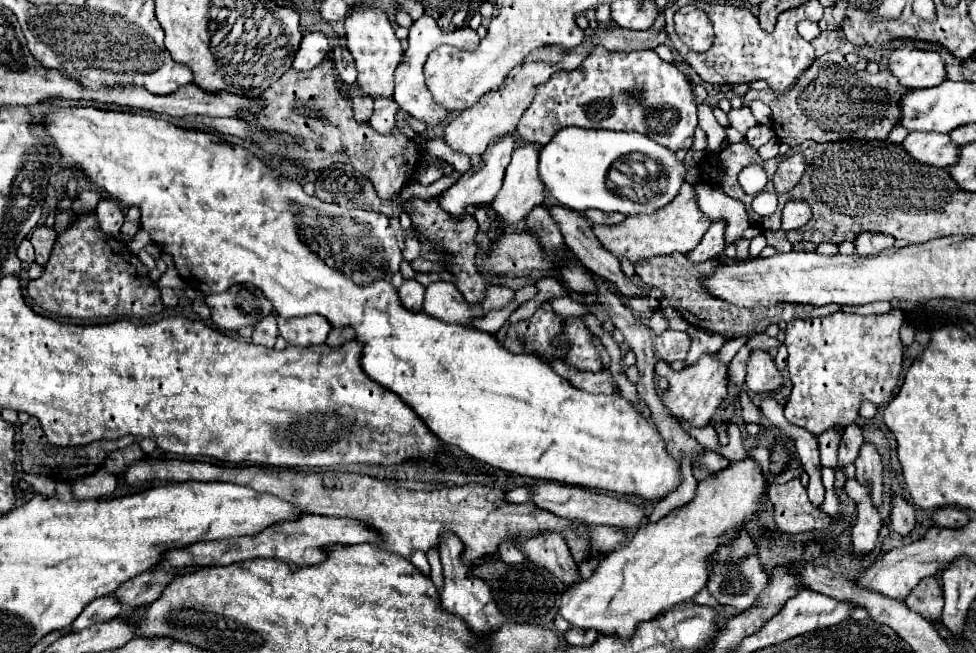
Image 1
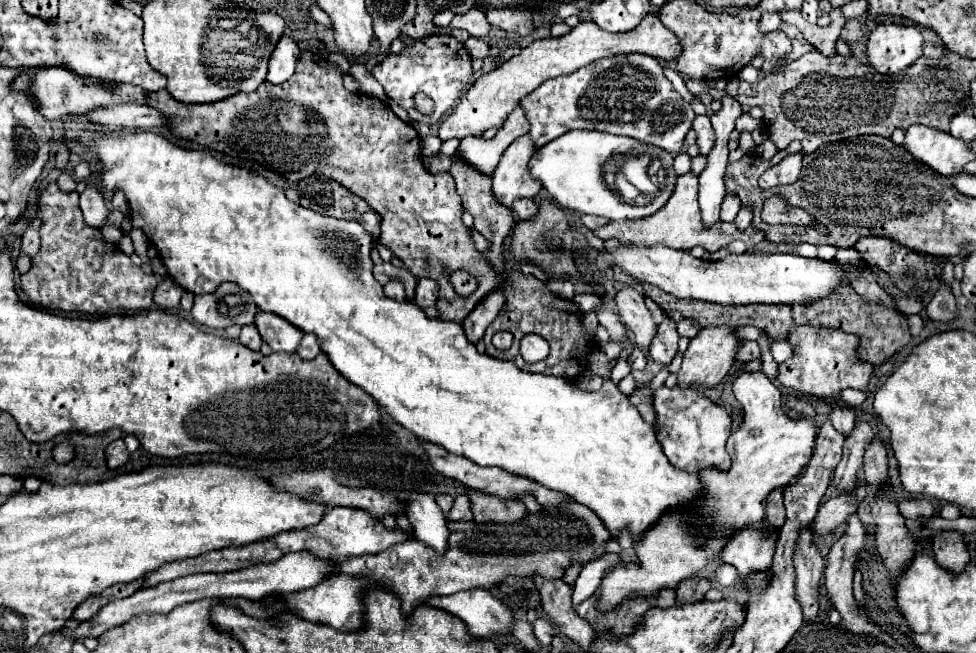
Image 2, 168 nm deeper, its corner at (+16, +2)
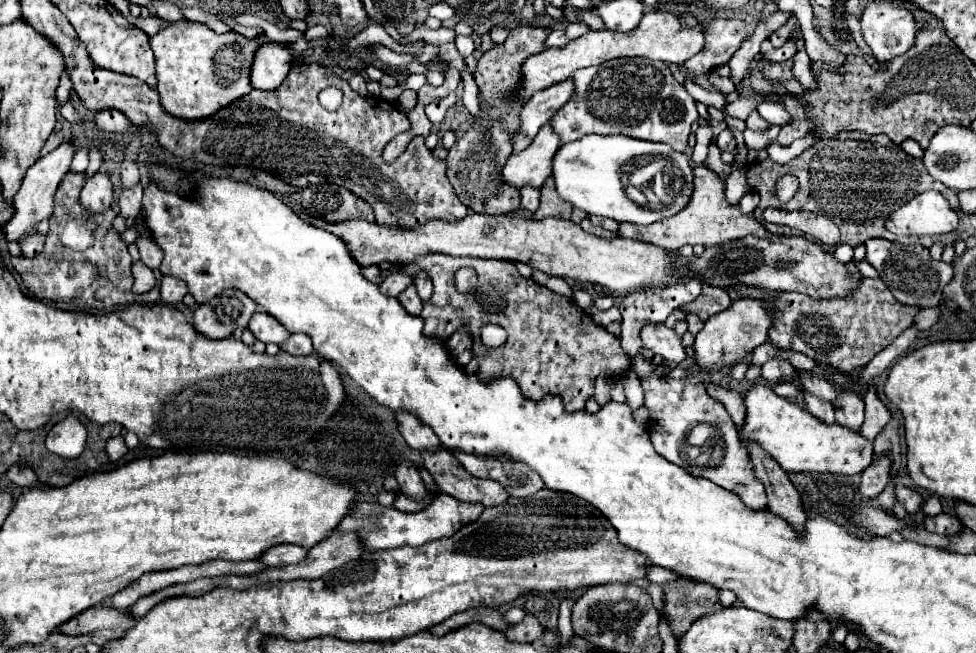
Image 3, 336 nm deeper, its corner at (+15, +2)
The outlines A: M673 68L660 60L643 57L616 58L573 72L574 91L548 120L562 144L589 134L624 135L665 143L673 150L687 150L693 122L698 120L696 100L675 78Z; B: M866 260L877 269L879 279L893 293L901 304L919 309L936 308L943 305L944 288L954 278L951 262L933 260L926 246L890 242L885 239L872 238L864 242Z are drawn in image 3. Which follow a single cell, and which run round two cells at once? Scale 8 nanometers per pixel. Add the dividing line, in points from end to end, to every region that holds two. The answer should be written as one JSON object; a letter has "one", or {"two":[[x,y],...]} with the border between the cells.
{"A":"one","B":"one"}

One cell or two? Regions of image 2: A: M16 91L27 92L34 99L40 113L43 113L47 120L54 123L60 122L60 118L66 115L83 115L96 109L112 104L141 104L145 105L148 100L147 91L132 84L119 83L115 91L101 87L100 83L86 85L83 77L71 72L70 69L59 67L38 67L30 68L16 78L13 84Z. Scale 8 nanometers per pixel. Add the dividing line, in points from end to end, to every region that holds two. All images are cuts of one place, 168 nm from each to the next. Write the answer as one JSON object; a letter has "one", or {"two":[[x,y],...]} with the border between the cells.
{"A":"one"}

